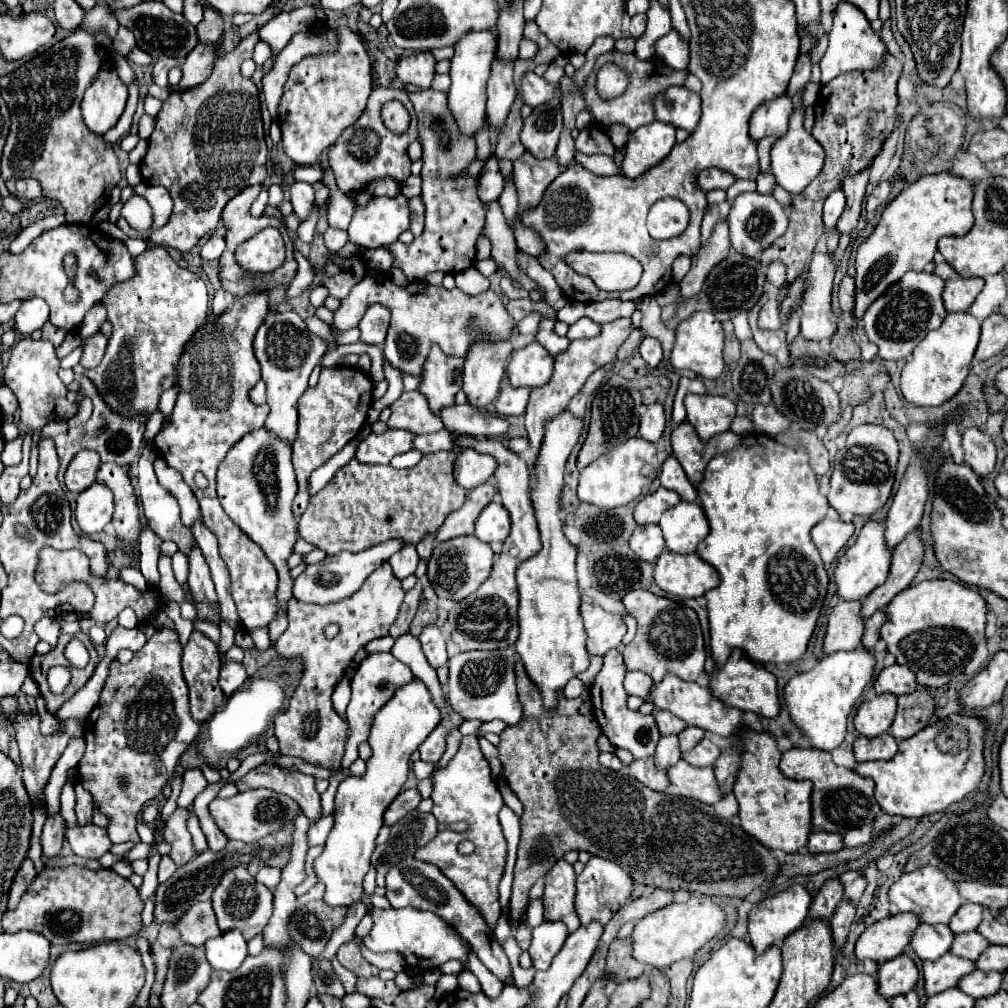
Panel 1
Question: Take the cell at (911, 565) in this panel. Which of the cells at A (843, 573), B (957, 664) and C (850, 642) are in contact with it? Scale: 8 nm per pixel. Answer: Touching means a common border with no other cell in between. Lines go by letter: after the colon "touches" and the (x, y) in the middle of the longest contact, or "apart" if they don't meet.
A: touches (884, 580)
B: touches (895, 596)
C: touches (860, 611)

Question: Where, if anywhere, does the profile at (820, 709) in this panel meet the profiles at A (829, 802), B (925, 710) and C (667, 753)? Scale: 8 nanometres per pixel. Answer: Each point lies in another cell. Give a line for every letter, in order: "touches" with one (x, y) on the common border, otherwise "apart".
A: touches (820, 750)
B: apart
C: apart

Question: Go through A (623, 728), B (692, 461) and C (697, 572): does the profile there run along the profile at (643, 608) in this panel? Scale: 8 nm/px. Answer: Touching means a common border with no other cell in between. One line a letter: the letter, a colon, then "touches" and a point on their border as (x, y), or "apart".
A: touches (623, 660)
B: apart
C: touches (675, 597)

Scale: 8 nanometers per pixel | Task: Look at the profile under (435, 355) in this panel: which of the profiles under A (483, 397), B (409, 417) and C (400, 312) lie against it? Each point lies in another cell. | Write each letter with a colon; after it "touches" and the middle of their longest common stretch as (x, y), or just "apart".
A: touches (462, 373)
B: touches (427, 400)
C: touches (442, 351)

